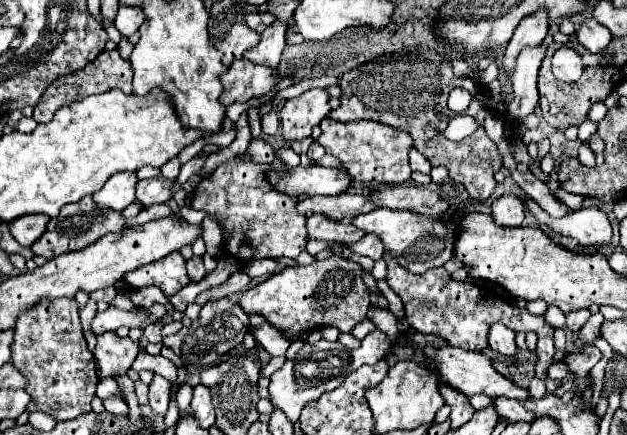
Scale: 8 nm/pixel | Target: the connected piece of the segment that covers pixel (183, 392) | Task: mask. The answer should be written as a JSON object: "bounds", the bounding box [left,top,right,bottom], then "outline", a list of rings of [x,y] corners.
{"bounds":[175,383,193,413],"outline":[[[181,383],[177,393],[175,393],[175,401],[177,401],[177,407],[179,407],[179,413],[185,413],[189,409],[189,403],[191,403],[191,393],[193,393],[193,387],[189,383]]]}

